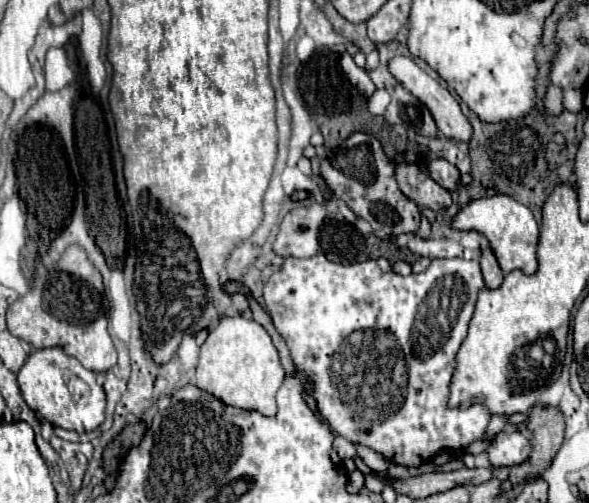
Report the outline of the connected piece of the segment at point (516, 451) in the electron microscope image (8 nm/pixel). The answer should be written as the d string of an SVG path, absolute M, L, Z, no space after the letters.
M510 428L496 434L490 440L486 452L492 466L514 466L514 464L522 464L528 458L530 442L522 432Z

